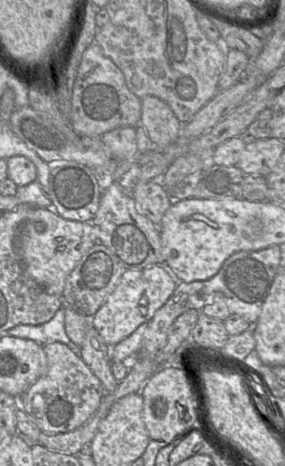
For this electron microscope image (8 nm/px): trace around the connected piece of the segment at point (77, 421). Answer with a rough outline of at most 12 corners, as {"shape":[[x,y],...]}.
{"shape":[[61,342],[18,398],[42,432],[72,431],[106,391]]}

